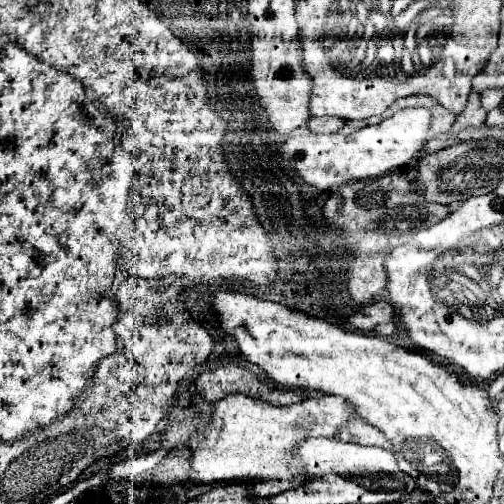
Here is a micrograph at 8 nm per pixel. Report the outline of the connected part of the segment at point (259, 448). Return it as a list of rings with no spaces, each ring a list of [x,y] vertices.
[[[228,394],[214,402],[212,420],[200,438],[196,458],[188,470],[188,482],[212,484],[218,480],[250,480],[254,482],[254,496],[266,498],[276,494],[280,492],[280,482],[292,478],[290,464],[296,444],[308,436],[332,438],[354,414],[354,408],[338,396],[306,398],[282,408],[244,394]]]

